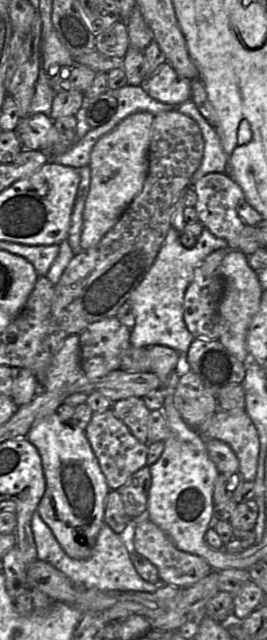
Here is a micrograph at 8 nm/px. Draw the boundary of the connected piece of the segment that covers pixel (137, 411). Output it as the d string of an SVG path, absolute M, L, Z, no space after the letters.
M130 397L113 403L112 409L131 431L131 433L142 443L149 443L149 416L150 410L145 405L143 398Z

